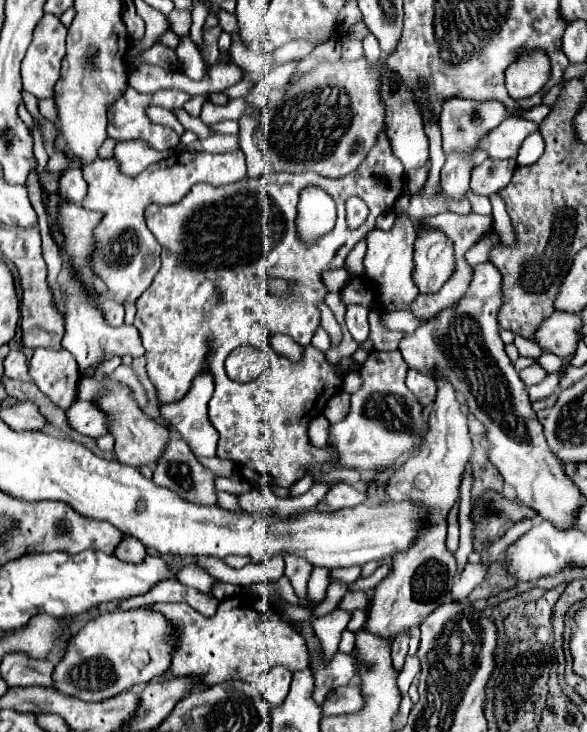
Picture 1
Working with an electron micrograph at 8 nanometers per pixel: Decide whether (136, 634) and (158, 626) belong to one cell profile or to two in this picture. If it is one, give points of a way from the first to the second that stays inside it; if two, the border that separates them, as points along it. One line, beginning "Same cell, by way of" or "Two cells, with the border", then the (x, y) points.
Same cell, by way of (147, 630)

